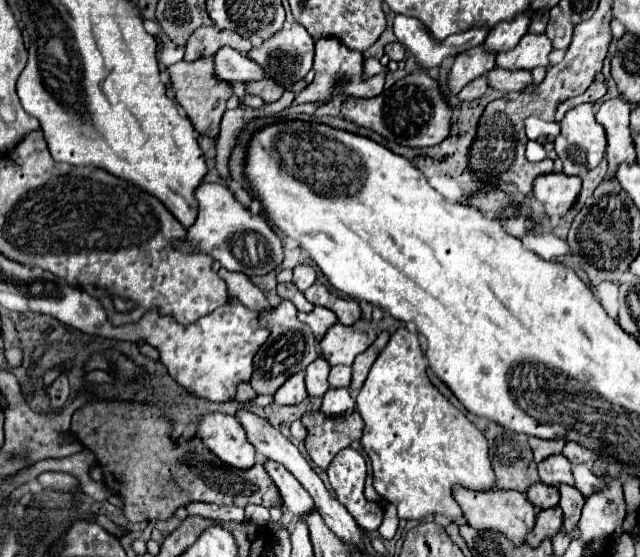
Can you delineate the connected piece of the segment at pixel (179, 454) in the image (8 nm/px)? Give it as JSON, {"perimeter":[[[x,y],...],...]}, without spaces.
{"perimeter":[[[101,402],[87,404],[73,414],[71,432],[85,448],[89,448],[97,456],[105,486],[111,488],[115,494],[119,494],[119,498],[123,500],[123,514],[131,522],[143,522],[151,518],[155,520],[169,518],[179,506],[185,506],[187,502],[197,502],[197,500],[239,506],[239,508],[245,508],[249,502],[261,504],[265,508],[283,506],[283,502],[279,502],[279,490],[275,490],[275,482],[271,482],[271,476],[267,474],[261,462],[257,462],[249,470],[237,470],[219,462],[219,458],[215,458],[201,444],[199,438],[191,438],[185,444],[173,444],[169,440],[169,426],[157,410],[125,406],[125,404],[101,404]]]}

